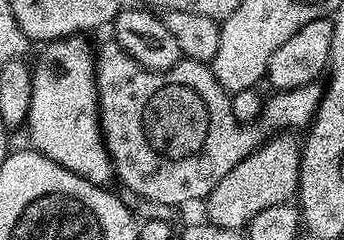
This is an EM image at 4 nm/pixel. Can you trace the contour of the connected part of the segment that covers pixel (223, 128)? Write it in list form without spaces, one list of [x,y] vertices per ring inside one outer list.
[[[108,41],[102,47],[98,46],[95,51],[97,60],[97,100],[99,101],[99,113],[101,114],[101,132],[105,138],[105,147],[109,151],[109,156],[113,162],[113,169],[116,178],[121,178],[121,183],[129,191],[134,191],[137,195],[142,195],[145,199],[150,199],[153,203],[162,203],[165,207],[177,207],[180,203],[193,203],[196,199],[200,201],[208,200],[209,195],[215,189],[215,185],[219,185],[219,181],[223,181],[223,177],[227,177],[227,173],[231,173],[231,169],[235,169],[235,165],[239,165],[239,161],[243,161],[252,153],[254,149],[261,146],[266,138],[274,133],[293,133],[301,127],[308,128],[313,118],[317,116],[317,110],[321,104],[321,96],[323,87],[320,82],[308,83],[302,87],[295,89],[287,89],[286,91],[274,90],[273,96],[265,99],[265,107],[261,110],[260,119],[251,123],[236,122],[231,113],[231,101],[229,100],[230,92],[221,88],[219,81],[215,81],[211,77],[205,79],[197,79],[197,71],[201,71],[203,65],[194,59],[182,58],[180,63],[176,63],[171,69],[166,71],[152,71],[143,65],[139,65],[139,61],[135,61],[128,55],[125,50],[119,46],[116,41]]]

